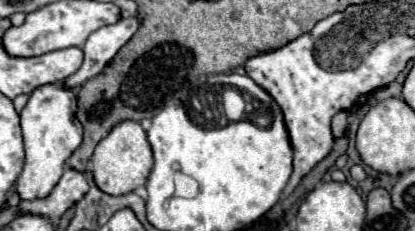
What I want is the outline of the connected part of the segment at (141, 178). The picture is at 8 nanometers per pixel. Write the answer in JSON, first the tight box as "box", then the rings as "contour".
{"box":[91,121,153,195],"contour":[[[123,121],[119,127],[113,127],[111,133],[99,141],[99,147],[95,147],[91,163],[97,187],[109,195],[125,195],[145,185],[153,169],[153,153],[143,127],[137,121]]]}

